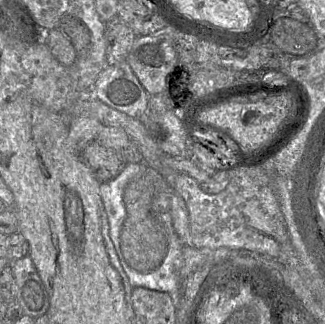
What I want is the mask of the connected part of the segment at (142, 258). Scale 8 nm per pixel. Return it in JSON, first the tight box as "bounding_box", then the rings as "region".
{"bounding_box":[99,162,183,294],"region":[[[144,162],[126,163],[115,178],[99,186],[109,224],[109,235],[132,288],[143,287],[168,294],[176,294],[180,288],[182,279],[179,275],[179,258],[183,243],[173,227],[172,192],[164,175]]]}

